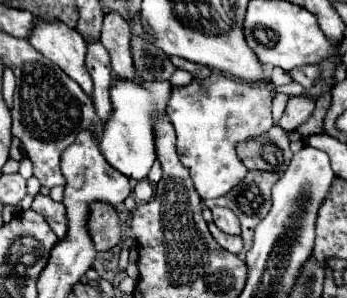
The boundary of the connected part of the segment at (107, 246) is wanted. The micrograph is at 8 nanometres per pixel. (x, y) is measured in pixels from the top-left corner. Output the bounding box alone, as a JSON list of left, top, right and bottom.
[89,202,121,250]

